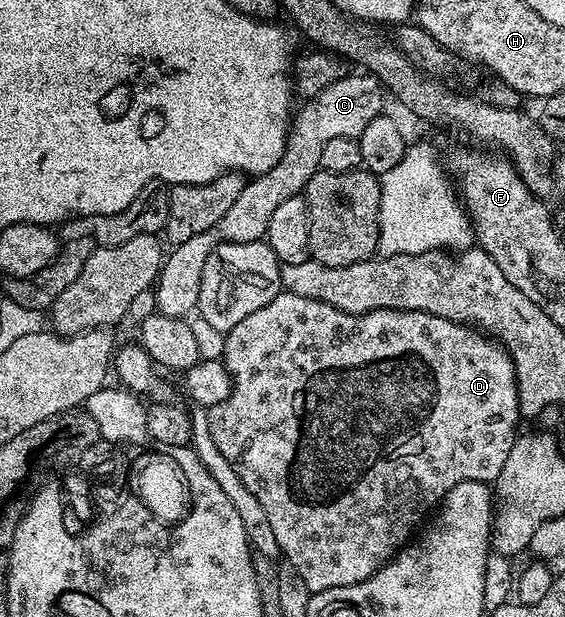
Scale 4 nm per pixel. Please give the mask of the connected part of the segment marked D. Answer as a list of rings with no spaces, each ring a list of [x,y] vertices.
[[[280,291],[272,301],[265,303],[265,307],[260,307],[259,310],[253,311],[253,315],[241,319],[241,323],[237,323],[237,327],[233,327],[225,334],[225,347],[223,348],[221,360],[223,366],[227,369],[227,374],[231,377],[231,393],[221,404],[212,405],[206,410],[209,435],[213,435],[213,443],[217,443],[217,448],[221,450],[221,455],[225,455],[225,459],[229,459],[229,463],[233,463],[233,471],[237,471],[237,475],[241,475],[241,483],[245,483],[245,487],[249,487],[249,491],[253,491],[253,495],[259,500],[261,507],[265,507],[265,515],[273,527],[273,536],[277,538],[277,547],[282,560],[287,560],[284,562],[290,568],[295,569],[297,575],[301,575],[301,579],[305,579],[305,587],[309,587],[312,594],[329,591],[333,587],[353,587],[353,583],[361,583],[365,579],[372,577],[382,565],[387,564],[400,549],[404,548],[412,540],[411,532],[415,528],[418,530],[424,524],[428,514],[442,502],[446,493],[453,491],[453,487],[457,487],[457,483],[465,483],[466,481],[494,483],[501,475],[501,467],[505,467],[505,459],[509,459],[509,451],[513,447],[517,436],[515,428],[518,427],[519,421],[521,422],[519,381],[515,378],[515,368],[511,362],[511,357],[507,354],[507,350],[498,341],[480,332],[478,328],[461,321],[450,321],[444,317],[429,315],[421,311],[378,309],[368,313],[346,313],[324,301],[305,299],[305,295],[293,295],[286,291]]]

